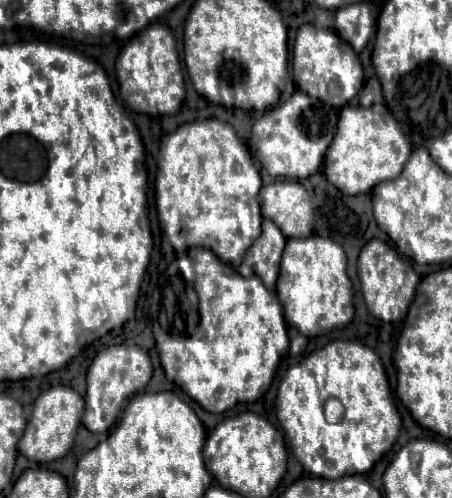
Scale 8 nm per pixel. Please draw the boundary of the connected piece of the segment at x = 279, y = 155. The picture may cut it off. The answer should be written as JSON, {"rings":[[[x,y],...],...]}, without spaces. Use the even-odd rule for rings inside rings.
{"rings":[[[296,90],[284,104],[270,108],[252,124],[249,149],[270,176],[302,180],[320,170],[324,154],[336,134],[338,110]]]}

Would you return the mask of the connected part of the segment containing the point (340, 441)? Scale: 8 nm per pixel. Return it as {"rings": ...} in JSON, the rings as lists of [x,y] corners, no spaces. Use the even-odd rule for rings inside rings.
{"rings":[[[334,340],[288,368],[278,386],[276,416],[296,460],[306,472],[326,480],[370,472],[394,446],[402,424],[378,354],[352,340]],[[330,398],[338,398],[346,410],[338,424],[328,424],[322,414],[322,406]]]}

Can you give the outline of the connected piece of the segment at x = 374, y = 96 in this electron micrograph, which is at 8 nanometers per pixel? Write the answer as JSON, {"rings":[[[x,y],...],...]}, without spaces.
{"rings":[[[370,78],[366,82],[366,86],[362,88],[362,92],[358,94],[360,98],[360,104],[362,106],[372,106],[372,104],[382,104],[384,98],[382,98],[382,88],[380,88],[380,82],[376,78]]]}

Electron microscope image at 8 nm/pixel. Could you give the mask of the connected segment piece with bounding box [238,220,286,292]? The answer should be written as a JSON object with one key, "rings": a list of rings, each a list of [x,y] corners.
{"rings":[[[264,220],[262,222],[262,234],[252,244],[252,248],[248,250],[238,272],[246,278],[250,274],[256,274],[264,282],[264,286],[268,286],[268,290],[274,292],[284,246],[286,246],[286,238],[280,232],[280,228],[274,222]]]}

